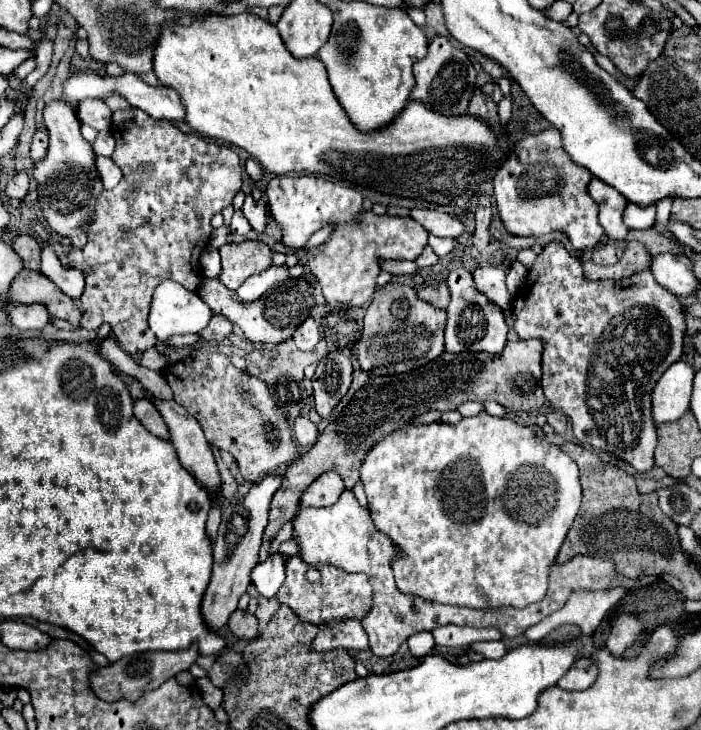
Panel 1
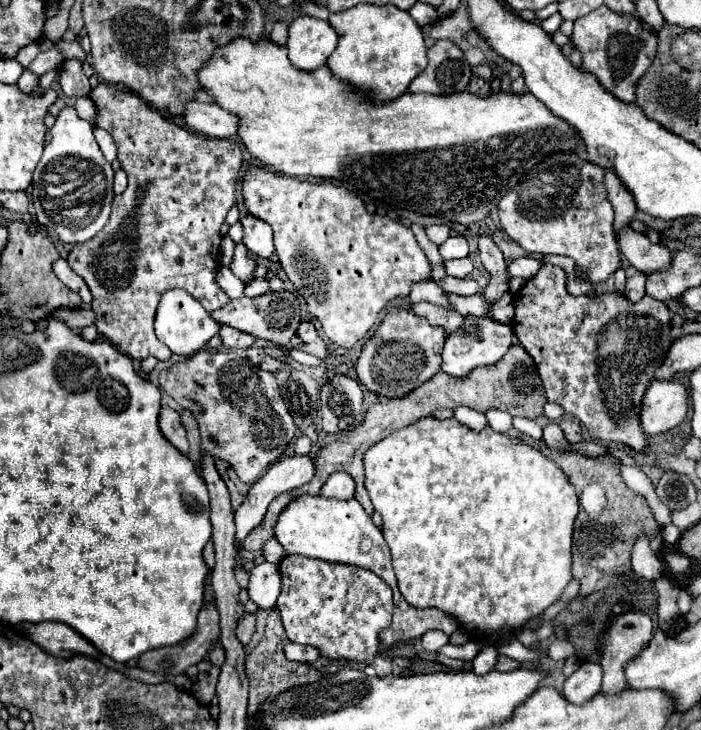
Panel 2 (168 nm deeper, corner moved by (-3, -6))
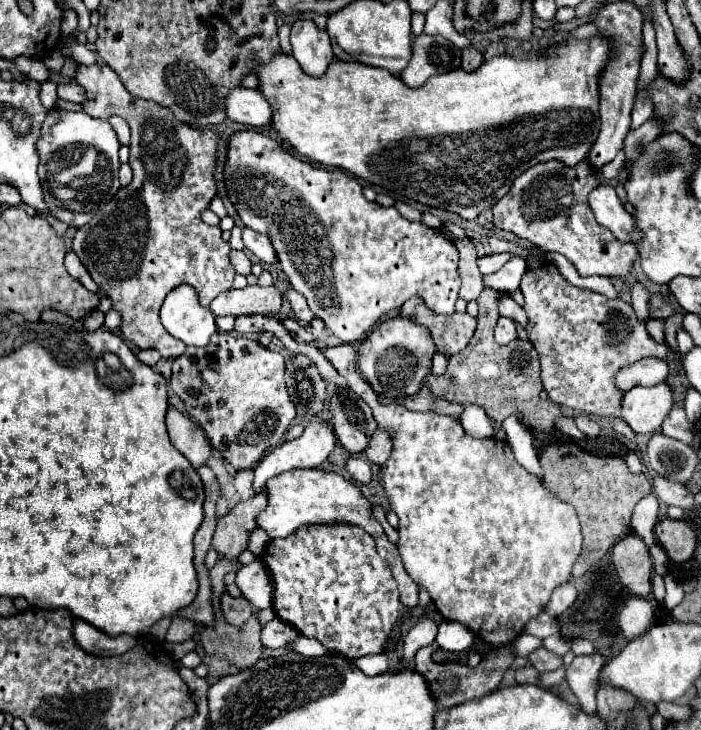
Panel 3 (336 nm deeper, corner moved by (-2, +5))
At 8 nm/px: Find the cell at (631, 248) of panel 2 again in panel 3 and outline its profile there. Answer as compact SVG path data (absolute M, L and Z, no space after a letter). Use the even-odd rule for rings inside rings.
M598 185L590 193L590 207L596 215L596 221L610 229L618 241L638 243L642 241L642 231L636 227L634 217L622 207L614 187Z

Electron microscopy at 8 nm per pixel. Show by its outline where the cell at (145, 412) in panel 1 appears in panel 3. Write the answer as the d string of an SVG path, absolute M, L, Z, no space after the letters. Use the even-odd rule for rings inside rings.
M170 407L166 413L166 425L168 425L170 441L194 467L206 463L210 455L210 443L206 441L204 431L196 427L188 415L178 411L176 407Z

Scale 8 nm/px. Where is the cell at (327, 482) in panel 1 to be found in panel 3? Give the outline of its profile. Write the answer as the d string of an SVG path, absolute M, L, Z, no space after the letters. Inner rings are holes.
M350 457L346 461L346 471L350 473L352 479L356 479L358 483L368 483L372 479L372 469L370 463L358 459L358 457Z

